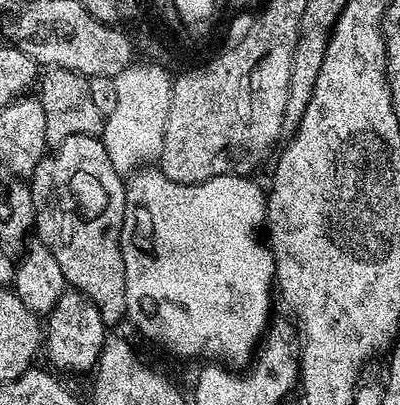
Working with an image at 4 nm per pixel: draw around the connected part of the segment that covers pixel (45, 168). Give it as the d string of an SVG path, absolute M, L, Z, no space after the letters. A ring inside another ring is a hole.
M70 136L54 145L53 151L44 156L29 177L30 193L33 195L35 234L61 265L68 285L83 292L94 302L101 314L103 324L113 328L126 317L125 266L120 248L120 232L124 224L125 202L127 201L126 181L122 173L109 162L99 136Z

